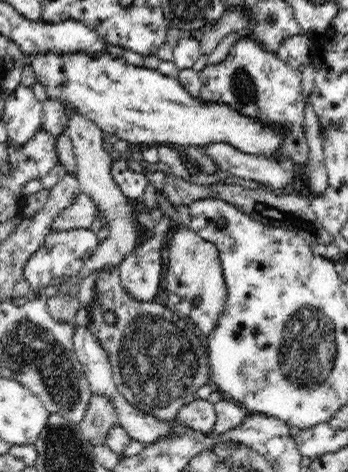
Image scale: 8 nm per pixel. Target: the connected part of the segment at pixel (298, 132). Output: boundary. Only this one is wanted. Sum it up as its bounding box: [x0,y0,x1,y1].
[199,36,307,173]

